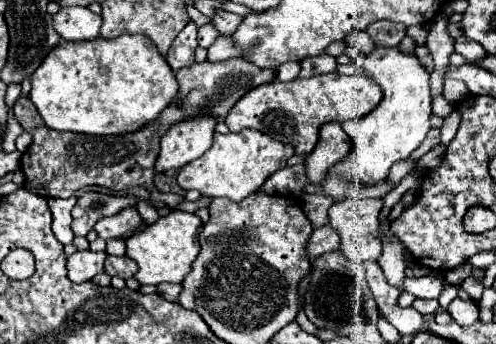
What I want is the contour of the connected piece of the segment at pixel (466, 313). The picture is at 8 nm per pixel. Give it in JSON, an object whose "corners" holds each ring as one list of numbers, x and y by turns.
{"corners":[[455,298,451,302,451,314,455,316,455,322,459,322,459,326,473,326,479,318,479,308,471,302]]}

